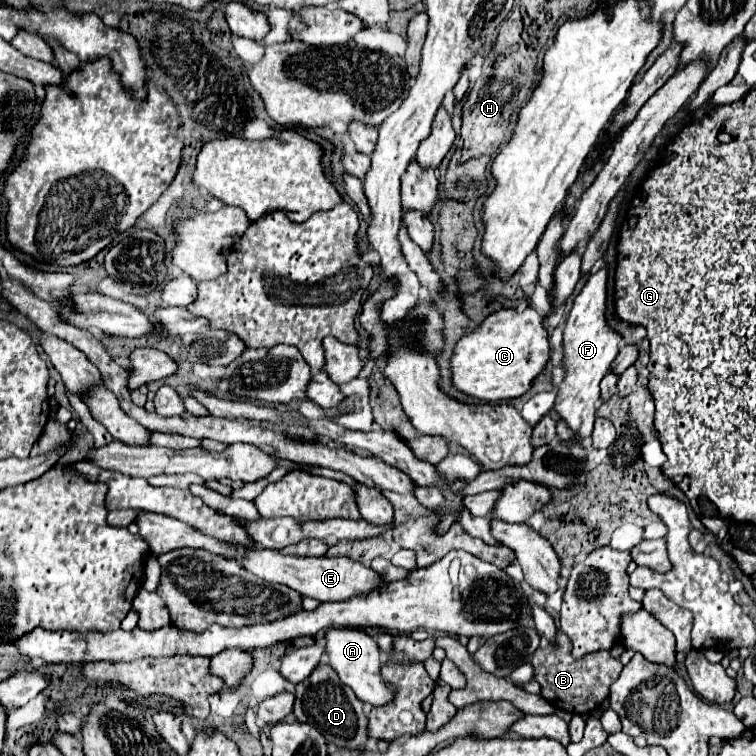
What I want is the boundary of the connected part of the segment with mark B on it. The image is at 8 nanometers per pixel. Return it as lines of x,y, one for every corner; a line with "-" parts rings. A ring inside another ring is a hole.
561,630
556,632
556,642
552,648
538,648
530,660
534,668
534,680
542,688
542,698
546,698
550,704
554,704
560,710
566,710
570,714
588,714
600,708
600,704
608,698
608,688
614,680
618,680
622,672
622,662
612,658
608,650
602,652
590,652
582,658
574,658
570,654
572,650
571,640

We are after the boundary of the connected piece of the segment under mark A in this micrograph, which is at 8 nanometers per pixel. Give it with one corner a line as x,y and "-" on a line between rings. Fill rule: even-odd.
340,628
340,630
328,630
326,632
326,656
330,660
330,666
338,672
340,680
354,690
354,694
372,706
384,706
394,700
396,692
390,684
384,682
380,674
380,648
372,636
368,636
364,630
356,628

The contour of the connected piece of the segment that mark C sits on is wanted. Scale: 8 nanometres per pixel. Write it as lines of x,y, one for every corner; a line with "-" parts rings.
508,308
498,310
482,320
482,324
460,338
454,346
454,354
450,358
450,376
454,390
486,400
512,400
522,396
532,380
542,374
550,356
548,332
544,328
542,316
534,308
526,308
522,312

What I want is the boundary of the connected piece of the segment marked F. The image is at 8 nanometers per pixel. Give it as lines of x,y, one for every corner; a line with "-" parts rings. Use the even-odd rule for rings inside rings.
606,268
598,270
598,274
590,276
582,292
576,296
570,316
564,326
564,340
562,340
562,368
564,378
556,390
554,410
572,430
574,438
584,440
592,434
596,406
600,404
600,380
608,374
612,360
620,350
620,334
608,328
606,318

